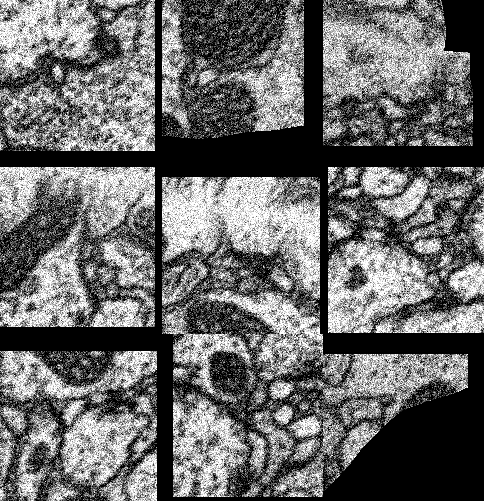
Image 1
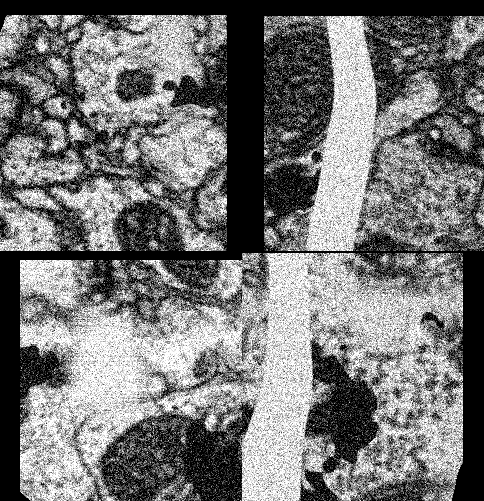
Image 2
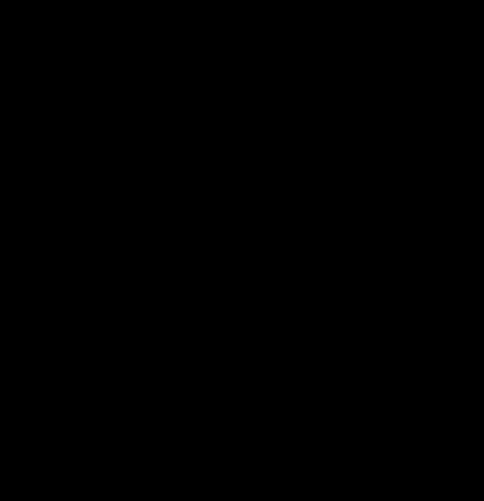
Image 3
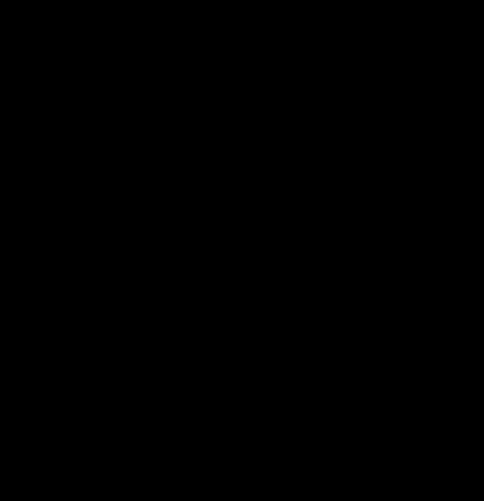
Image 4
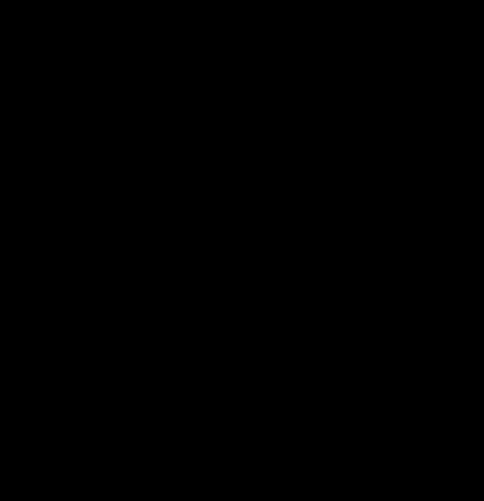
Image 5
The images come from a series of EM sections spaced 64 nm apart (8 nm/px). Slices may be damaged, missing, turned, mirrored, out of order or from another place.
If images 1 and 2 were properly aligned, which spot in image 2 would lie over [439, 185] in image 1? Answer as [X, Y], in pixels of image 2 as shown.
[12, 102]

